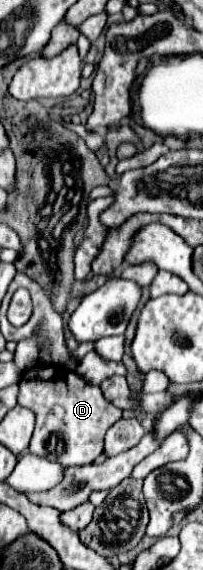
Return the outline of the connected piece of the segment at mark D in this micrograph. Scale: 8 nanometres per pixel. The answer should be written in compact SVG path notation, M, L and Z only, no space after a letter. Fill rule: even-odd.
M43 365L23 373L19 383L19 405L37 415L37 425L29 445L31 453L59 461L63 467L89 465L103 453L103 439L107 429L117 423L123 411L111 405L99 387L85 383L73 371L55 365Z

